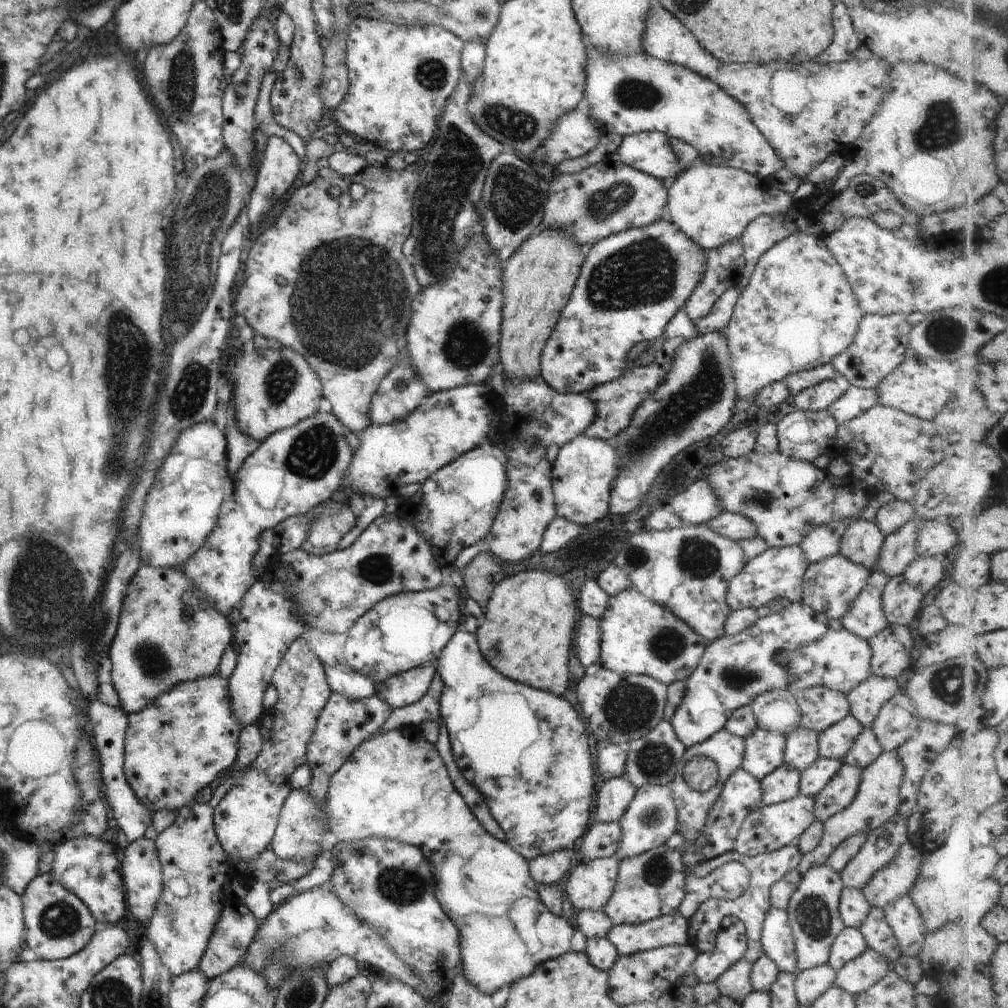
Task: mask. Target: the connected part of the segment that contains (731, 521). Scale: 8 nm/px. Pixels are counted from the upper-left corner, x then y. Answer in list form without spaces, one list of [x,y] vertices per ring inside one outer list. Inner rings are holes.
[[[722,512],[720,516],[712,518],[710,522],[706,522],[706,526],[710,526],[712,532],[722,534],[724,538],[730,540],[750,540],[756,538],[756,526],[750,518],[744,518],[742,514],[730,512]]]

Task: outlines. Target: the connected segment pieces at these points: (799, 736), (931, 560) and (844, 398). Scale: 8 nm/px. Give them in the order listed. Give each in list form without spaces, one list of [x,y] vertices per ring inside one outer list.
[[[799,727],[785,737],[784,763],[794,770],[804,771],[819,758],[820,733]]]
[[[917,556],[902,576],[925,596],[927,593],[935,592],[948,580],[946,564],[949,564],[948,559],[942,557]]]
[[[850,386],[827,412],[836,420],[837,425],[849,422],[860,417],[864,412],[868,412],[877,406],[878,392],[872,388],[859,388]]]

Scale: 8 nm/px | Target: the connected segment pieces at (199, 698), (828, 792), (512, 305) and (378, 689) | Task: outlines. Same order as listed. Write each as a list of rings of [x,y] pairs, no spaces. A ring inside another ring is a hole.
[[[216,672],[211,677],[202,677],[195,681],[186,681],[177,683],[170,691],[160,693],[156,699],[151,701],[140,712],[127,715],[129,720],[128,728],[126,729],[125,738],[125,759],[123,762],[123,771],[125,772],[126,780],[130,785],[130,788],[134,791],[136,798],[144,803],[144,806],[148,810],[151,810],[152,814],[155,814],[157,810],[176,810],[178,811],[183,806],[189,805],[195,801],[194,797],[200,790],[204,790],[206,786],[210,786],[221,772],[229,769],[236,762],[239,751],[239,736],[242,730],[241,723],[235,718],[235,714],[229,707],[229,687],[228,679],[221,677]]]
[[[842,764],[830,782],[813,797],[814,820],[824,823],[854,801],[862,780],[862,769]]]
[[[559,230],[530,237],[503,265],[503,296],[499,361],[503,374],[520,380],[541,374],[541,354],[562,309],[569,301],[585,261],[586,247]]]
[[[426,664],[396,674],[386,679],[386,682],[376,683],[374,695],[393,709],[410,706],[428,692],[436,671]]]

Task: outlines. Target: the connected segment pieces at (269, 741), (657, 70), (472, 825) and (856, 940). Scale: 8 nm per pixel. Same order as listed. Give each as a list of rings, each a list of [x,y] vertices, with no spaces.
[[[304,636],[294,639],[294,642],[287,646],[284,658],[278,663],[278,668],[274,670],[274,674],[270,679],[271,685],[277,690],[278,702],[269,709],[265,709],[262,716],[257,720],[256,724],[260,728],[260,734],[263,741],[261,744],[261,751],[258,758],[250,764],[250,769],[261,771],[269,778],[270,782],[276,785],[289,784],[291,774],[302,765],[307,764],[307,746],[312,740],[318,717],[321,710],[326,706],[330,695],[332,694],[326,675],[323,661],[310,648],[308,641]]]
[[[583,34],[587,61],[585,66],[585,97],[582,108],[589,110],[590,116],[599,123],[602,133],[633,135],[641,132],[658,131],[667,137],[677,138],[693,146],[700,159],[710,164],[720,164],[746,171],[748,174],[765,179],[773,172],[782,169],[783,162],[776,156],[768,141],[754,126],[747,110],[735,98],[713,80],[673,62],[657,59],[640,51],[629,57],[604,55],[596,50]]]
[[[406,725],[389,731],[378,731],[377,734],[370,735],[361,745],[358,745],[349,757],[341,764],[341,767],[330,777],[329,787],[325,798],[325,813],[327,814],[328,828],[336,841],[357,841],[362,839],[386,839],[398,841],[399,843],[410,845],[416,849],[420,849],[424,857],[427,858],[428,864],[431,866],[431,873],[435,878],[434,894],[436,900],[440,902],[442,910],[446,910],[446,916],[456,924],[458,932],[460,932],[460,954],[461,965],[459,970],[462,976],[474,986],[478,992],[492,994],[496,990],[500,990],[502,986],[510,986],[516,980],[530,976],[536,966],[540,962],[551,960],[567,954],[572,951],[571,942],[574,936],[575,927],[572,926],[566,918],[561,915],[554,915],[546,906],[539,901],[537,892],[537,883],[530,876],[528,860],[523,858],[517,851],[512,850],[505,841],[500,841],[491,836],[482,824],[470,812],[468,804],[462,799],[462,796],[456,791],[452,785],[452,780],[444,766],[443,758],[438,754],[436,746],[428,742],[417,725]]]
[[[845,927],[832,942],[828,964],[834,971],[838,971],[866,950],[866,942],[859,930]]]

